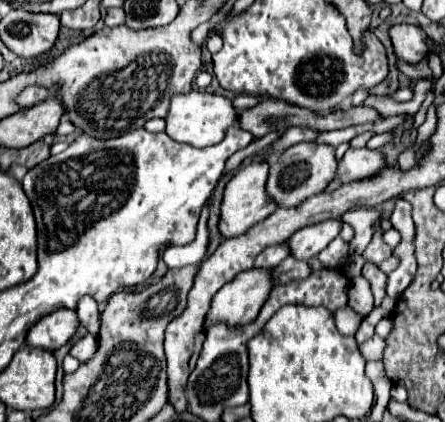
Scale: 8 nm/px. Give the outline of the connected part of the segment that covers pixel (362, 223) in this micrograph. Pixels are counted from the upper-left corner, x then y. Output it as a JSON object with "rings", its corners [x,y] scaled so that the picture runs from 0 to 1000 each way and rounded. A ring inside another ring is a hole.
{"rings":[[[789,495],[789,500],[780,500],[780,505],[771,509],[771,524],[784,528],[784,533],[793,538],[793,547],[798,547],[798,562],[793,562],[793,571],[784,576],[784,595],[789,595],[789,604],[807,604],[807,600],[820,595],[825,576],[829,576],[834,562],[838,562],[834,533],[838,533],[843,524],[856,524],[856,514],[852,514],[852,505],[838,500],[838,495]]]}

